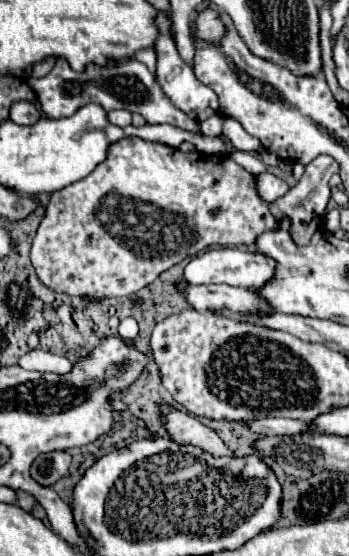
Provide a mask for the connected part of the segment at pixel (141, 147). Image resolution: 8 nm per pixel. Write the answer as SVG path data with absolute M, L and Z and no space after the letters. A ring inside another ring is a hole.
M128 137L128 139L120 139L120 141L112 143L112 147L108 147L108 155L106 155L104 163L98 163L88 177L84 177L60 191L54 191L50 195L50 201L46 205L46 215L40 221L38 233L32 243L30 257L32 257L32 265L34 265L40 281L58 293L68 293L68 295L76 295L76 297L86 297L86 295L90 295L90 297L126 297L126 295L134 295L140 289L148 287L162 271L180 263L184 257L196 255L198 251L204 251L212 245L224 245L224 247L226 245L254 245L256 237L262 231L272 231L276 227L278 227L278 221L268 211L268 203L262 201L262 197L256 191L256 177L252 173L248 173L246 169L242 169L240 165L236 165L232 159L224 159L218 155L206 155L206 153L198 153L198 151L182 153L180 149L174 149L174 147L168 147L162 143L148 143L144 139Z

